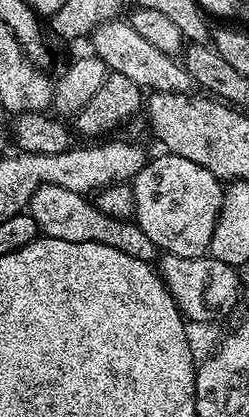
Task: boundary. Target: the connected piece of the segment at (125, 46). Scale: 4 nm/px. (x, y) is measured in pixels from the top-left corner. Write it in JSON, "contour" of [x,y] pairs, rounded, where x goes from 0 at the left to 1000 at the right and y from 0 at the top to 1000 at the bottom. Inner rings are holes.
{"contour":[[[438,50],[402,58],[361,86],[369,101],[365,120],[394,134],[438,170],[494,175],[522,185],[522,194],[550,199],[570,213],[614,218],[735,218],[743,223],[775,216],[779,201],[763,175],[739,163],[735,149],[711,146],[695,134],[651,127],[586,98],[586,89],[530,67],[526,53]]]}

